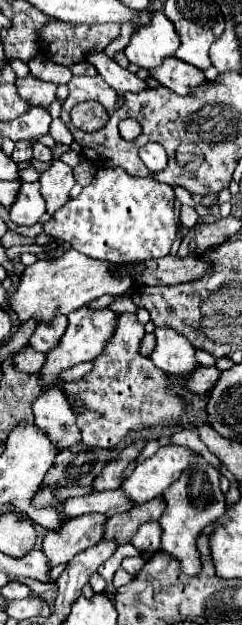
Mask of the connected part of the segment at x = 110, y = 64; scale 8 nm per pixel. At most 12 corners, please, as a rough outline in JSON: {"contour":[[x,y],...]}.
{"contour":[[105,53],[89,55],[99,75],[117,93],[147,89],[143,79]]}

